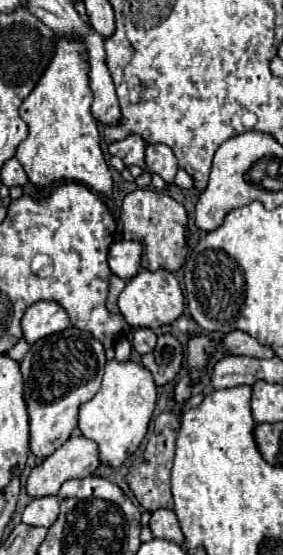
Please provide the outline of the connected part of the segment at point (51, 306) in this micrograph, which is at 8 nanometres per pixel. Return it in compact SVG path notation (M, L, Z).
M36 302L26 310L22 318L24 340L28 344L34 344L44 336L62 332L68 326L70 326L68 314L56 302Z

